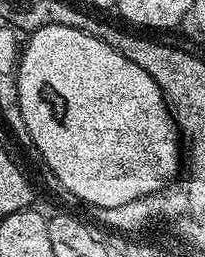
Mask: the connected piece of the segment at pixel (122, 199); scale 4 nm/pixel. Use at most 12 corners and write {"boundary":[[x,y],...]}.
{"boundary":[[78,28],[31,31],[20,122],[118,208],[179,175],[164,92]]}

